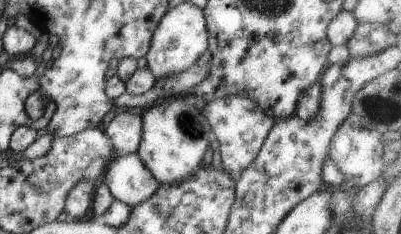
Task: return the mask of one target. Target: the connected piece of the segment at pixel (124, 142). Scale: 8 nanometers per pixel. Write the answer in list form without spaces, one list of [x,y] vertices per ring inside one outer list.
[[[125,111],[103,126],[117,154],[135,153],[142,139],[142,117]]]

